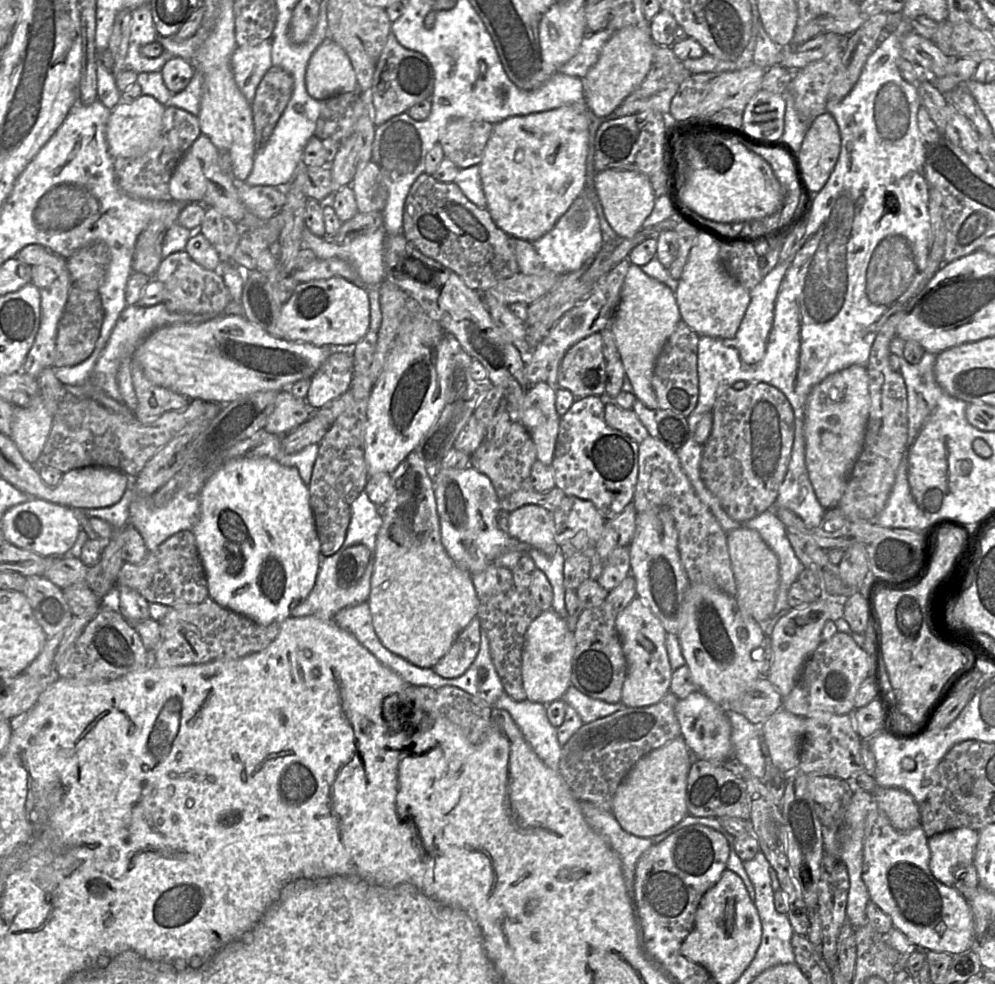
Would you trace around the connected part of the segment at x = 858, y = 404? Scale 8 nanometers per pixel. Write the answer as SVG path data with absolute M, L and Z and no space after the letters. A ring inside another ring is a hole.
M852 365L817 384L805 406L805 464L819 503L825 509L837 507L850 473L862 451L870 411L867 368Z

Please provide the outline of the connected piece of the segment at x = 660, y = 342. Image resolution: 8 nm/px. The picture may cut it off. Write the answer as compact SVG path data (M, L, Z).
M631 264L609 327L615 336L625 374L633 387L633 394L651 409L659 408L652 387L656 360L681 320L675 293L667 285L643 272L640 266Z

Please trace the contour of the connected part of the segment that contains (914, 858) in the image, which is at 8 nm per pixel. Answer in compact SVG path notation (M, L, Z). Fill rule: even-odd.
M872 803L865 822L862 878L871 900L889 915L894 927L919 949L959 954L972 947L975 927L973 913L969 902L954 886L946 886L931 873L927 843L928 838L921 826L908 832L897 831L876 803Z

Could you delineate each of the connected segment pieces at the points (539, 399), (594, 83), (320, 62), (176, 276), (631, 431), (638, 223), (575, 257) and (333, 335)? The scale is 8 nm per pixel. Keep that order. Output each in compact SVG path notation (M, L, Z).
M545 382L530 386L518 409L518 421L534 441L537 460L545 465L553 461L561 418L555 406L556 388Z
M628 26L613 33L605 43L597 62L582 78L585 102L598 117L607 117L634 92L646 78L652 66L657 44L648 29Z
M329 38L310 57L305 83L308 94L319 101L359 89L349 57Z
M185 250L164 258L157 272L159 273L153 279L163 284L163 304L171 312L221 315L232 300L220 273L203 268Z
M608 400L605 402L605 421L611 428L627 434L638 444L649 436L646 427L633 409L620 408Z
M609 169L596 173L594 187L605 216L618 237L635 236L654 208L656 197L648 176L636 170Z
M594 196L584 225L554 226L549 232L534 241L533 245L545 266L557 274L566 274L581 268L584 263L598 254L603 247L603 233L594 205Z
M332 277L299 284L283 305L273 336L315 346L354 347L369 327L368 291L342 277Z

